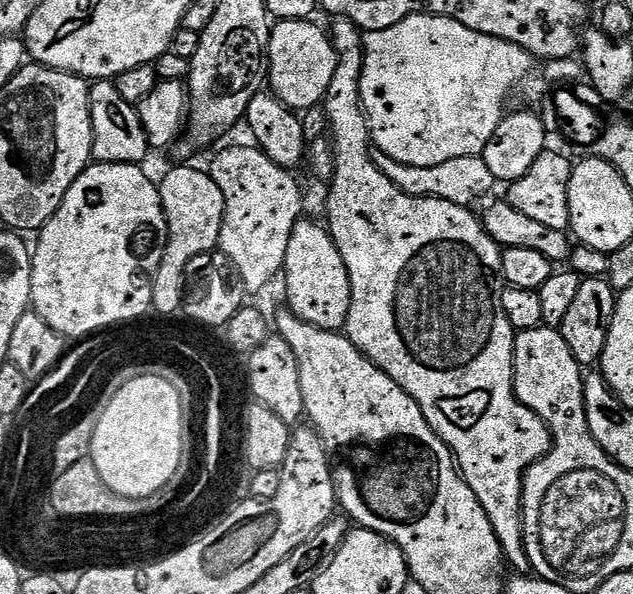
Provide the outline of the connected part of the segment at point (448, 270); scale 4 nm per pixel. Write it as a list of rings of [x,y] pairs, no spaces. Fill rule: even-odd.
[[[335,19],[330,22],[329,36],[331,45],[337,55],[337,71],[333,71],[333,83],[329,83],[329,91],[323,96],[321,106],[327,112],[329,126],[329,140],[335,150],[335,173],[331,176],[327,193],[327,221],[326,228],[331,238],[337,243],[337,251],[341,251],[341,259],[345,259],[345,267],[349,271],[351,284],[351,302],[349,315],[345,326],[345,336],[354,343],[374,365],[381,367],[393,383],[401,386],[409,396],[415,400],[417,407],[425,415],[429,427],[433,427],[436,435],[451,448],[455,463],[463,481],[477,495],[477,503],[485,507],[485,515],[489,515],[489,523],[493,523],[493,531],[501,543],[506,564],[511,565],[520,574],[527,575],[532,572],[531,560],[527,554],[527,544],[523,538],[523,475],[527,468],[546,457],[551,450],[551,429],[529,407],[525,407],[515,394],[515,334],[517,330],[511,326],[509,319],[505,319],[505,307],[501,307],[501,274],[503,271],[503,249],[487,233],[482,220],[471,214],[472,210],[466,205],[449,203],[445,199],[432,197],[410,197],[405,195],[377,167],[373,156],[371,132],[367,126],[367,117],[363,114],[363,96],[359,90],[359,78],[363,75],[363,39],[364,34],[351,21]],[[343,209],[355,209],[348,217],[343,217]]]

